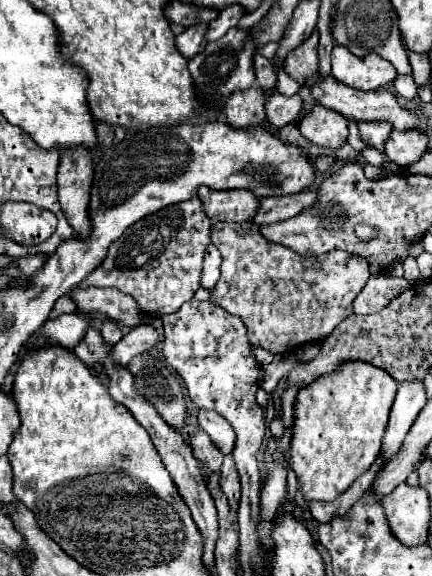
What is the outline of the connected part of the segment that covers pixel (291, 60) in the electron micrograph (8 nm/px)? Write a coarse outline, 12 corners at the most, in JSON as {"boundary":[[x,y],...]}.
{"boundary":[[315,30],[285,58],[285,74],[299,84],[317,72]]}

